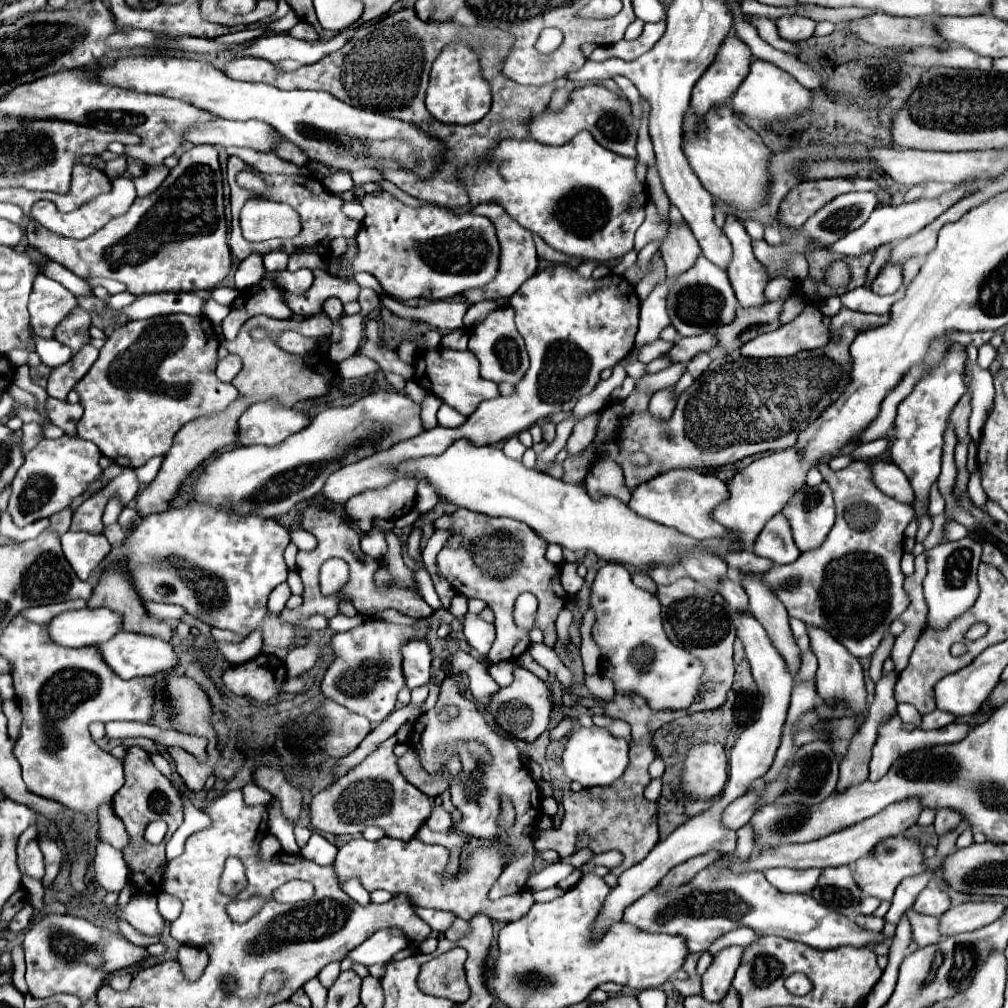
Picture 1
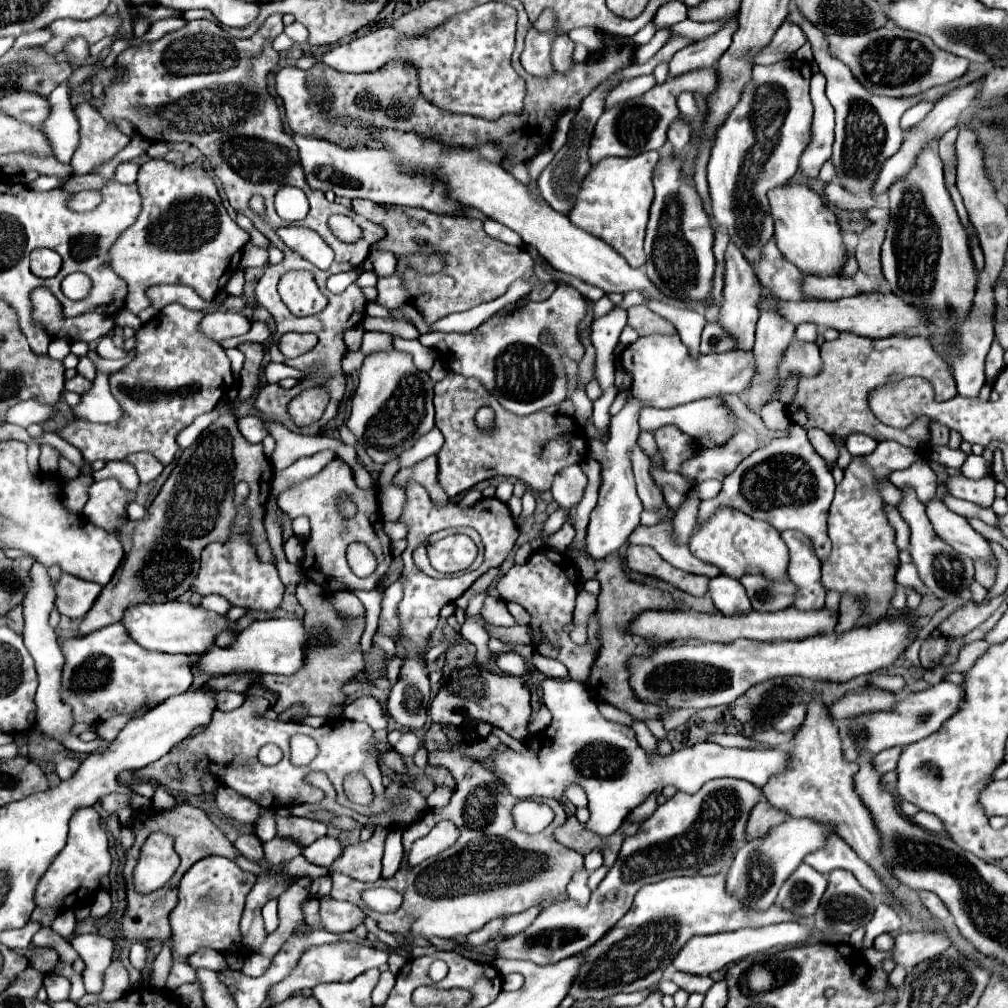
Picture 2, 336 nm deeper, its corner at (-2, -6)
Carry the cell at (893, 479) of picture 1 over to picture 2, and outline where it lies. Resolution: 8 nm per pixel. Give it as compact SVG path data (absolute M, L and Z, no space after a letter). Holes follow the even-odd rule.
M938 498L926 504L928 518L936 530L936 534L948 542L954 550L960 554L972 558L972 560L982 560L982 562L994 562L996 556L990 548L990 542L980 536L964 516L948 510Z

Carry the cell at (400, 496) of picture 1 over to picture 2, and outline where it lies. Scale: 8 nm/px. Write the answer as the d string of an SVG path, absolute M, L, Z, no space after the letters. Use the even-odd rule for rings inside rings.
M428 456L426 460L418 462L416 466L406 468L406 470L400 470L400 472L394 476L394 482L404 488L404 482L408 482L408 478L420 482L420 484L432 494L432 500L434 500L438 506L442 506L442 504L448 500L448 496L444 494L440 482L438 482L438 458L436 458L436 456Z

